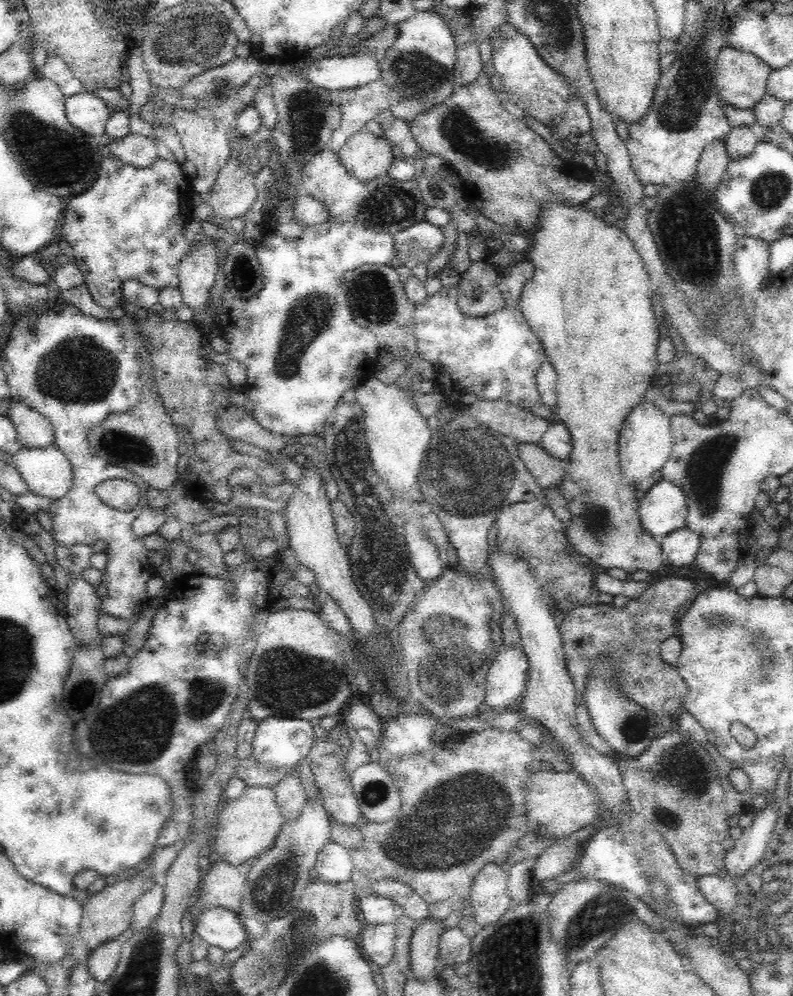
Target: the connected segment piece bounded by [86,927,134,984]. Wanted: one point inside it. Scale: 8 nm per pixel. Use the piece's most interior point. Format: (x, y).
(102, 961)

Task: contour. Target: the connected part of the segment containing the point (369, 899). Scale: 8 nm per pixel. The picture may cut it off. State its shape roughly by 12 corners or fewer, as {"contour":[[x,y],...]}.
{"contour":[[384,896],[357,902],[364,924],[394,924],[404,909]]}

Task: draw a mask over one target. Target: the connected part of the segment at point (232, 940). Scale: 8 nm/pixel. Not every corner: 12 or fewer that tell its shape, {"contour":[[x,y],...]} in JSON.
{"contour":[[222,907],[200,913],[194,934],[225,952],[247,940],[238,913]]}

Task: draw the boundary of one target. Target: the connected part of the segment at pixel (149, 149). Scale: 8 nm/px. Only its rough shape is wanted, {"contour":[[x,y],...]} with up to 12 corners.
{"contour":[[130,132],[112,139],[116,160],[148,168],[159,158],[150,135]]}

